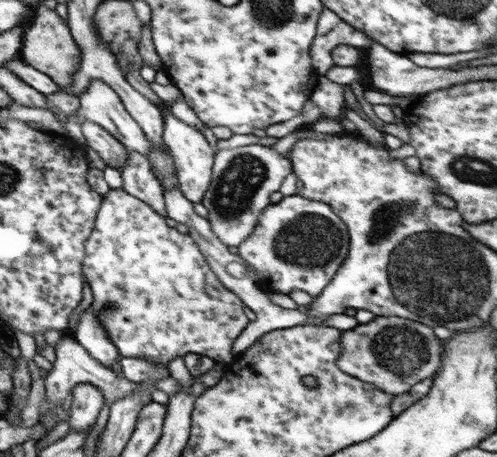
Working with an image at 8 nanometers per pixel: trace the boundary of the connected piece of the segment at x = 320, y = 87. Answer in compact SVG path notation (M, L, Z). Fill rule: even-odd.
M321 80L312 91L311 100L320 108L320 118L337 119L344 114L347 107L344 100L344 87L342 84L333 84Z

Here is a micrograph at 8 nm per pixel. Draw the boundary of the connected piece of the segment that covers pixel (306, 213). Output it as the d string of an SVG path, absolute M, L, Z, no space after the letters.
M298 194L285 196L277 203L271 203L261 213L259 218L259 224L255 226L255 229L247 236L247 239L238 246L238 255L242 257L247 264L249 264L257 272L258 286L264 291L270 291L274 293L289 294L292 290L303 290L310 294L310 296L318 296L324 290L324 287L333 279L338 268L344 259L347 257L349 251L349 232L346 224L342 222L342 219L332 212L329 204L325 202L318 202L317 200L308 200L304 196Z

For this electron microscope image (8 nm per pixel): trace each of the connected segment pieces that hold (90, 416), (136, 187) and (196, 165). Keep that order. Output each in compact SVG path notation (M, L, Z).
M91 383L78 384L72 390L72 405L69 413L69 431L84 433L97 421L105 404L105 394Z
M126 149L126 152L128 161L121 171L122 189L141 198L162 216L167 216L164 188L161 181L153 175L149 158L130 149Z
M165 103L161 107L164 115L163 141L174 159L175 174L177 174L177 183L179 184L177 187L187 199L193 203L201 203L213 182L212 162L216 162L214 150L210 148L208 140L202 136L199 130L176 118L171 113L169 106Z

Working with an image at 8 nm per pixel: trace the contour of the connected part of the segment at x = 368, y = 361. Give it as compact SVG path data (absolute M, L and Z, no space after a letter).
M375 316L366 324L357 323L352 330L341 332L342 354L338 356L338 369L390 396L402 395L442 370L444 347L445 341L436 337L434 329L421 322Z

